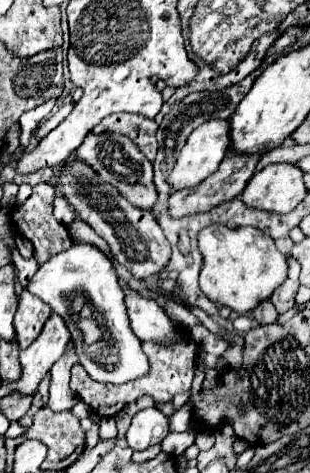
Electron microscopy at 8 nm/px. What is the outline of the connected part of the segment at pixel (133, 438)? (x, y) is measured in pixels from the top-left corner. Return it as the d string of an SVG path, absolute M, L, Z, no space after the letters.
M145 408L133 416L127 430L127 442L131 450L145 450L159 444L169 434L169 418L157 408Z

